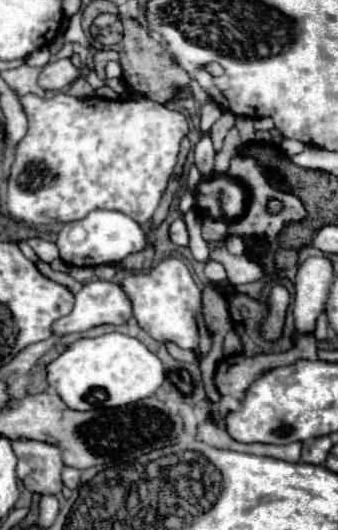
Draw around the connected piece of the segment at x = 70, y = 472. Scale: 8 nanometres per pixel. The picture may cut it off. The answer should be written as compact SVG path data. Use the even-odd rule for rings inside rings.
M64 468L62 470L62 480L64 480L64 484L70 488L70 490L74 490L74 488L78 488L78 484L80 484L80 470L76 470L76 468Z

